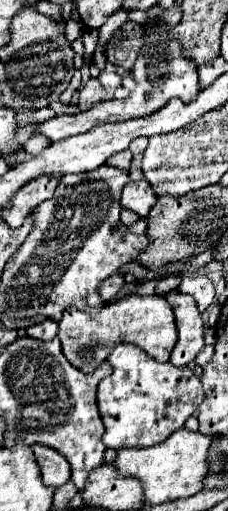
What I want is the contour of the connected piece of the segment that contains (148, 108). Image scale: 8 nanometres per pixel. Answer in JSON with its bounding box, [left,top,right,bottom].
[34,21,200,141]

